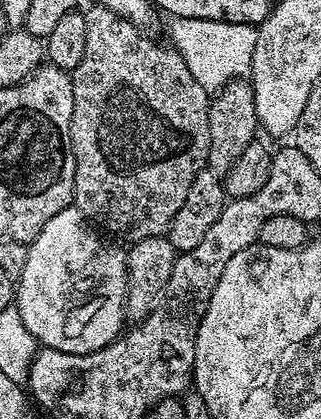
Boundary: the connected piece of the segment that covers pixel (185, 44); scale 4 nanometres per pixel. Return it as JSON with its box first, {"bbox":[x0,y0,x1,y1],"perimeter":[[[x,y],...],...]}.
{"bbox":[169,18,257,93],"perimeter":[[[170,18],[169,39],[173,50],[178,51],[191,69],[191,77],[203,85],[203,89],[216,93],[221,88],[248,76],[253,70],[257,27],[252,23],[224,23],[202,19]]]}

